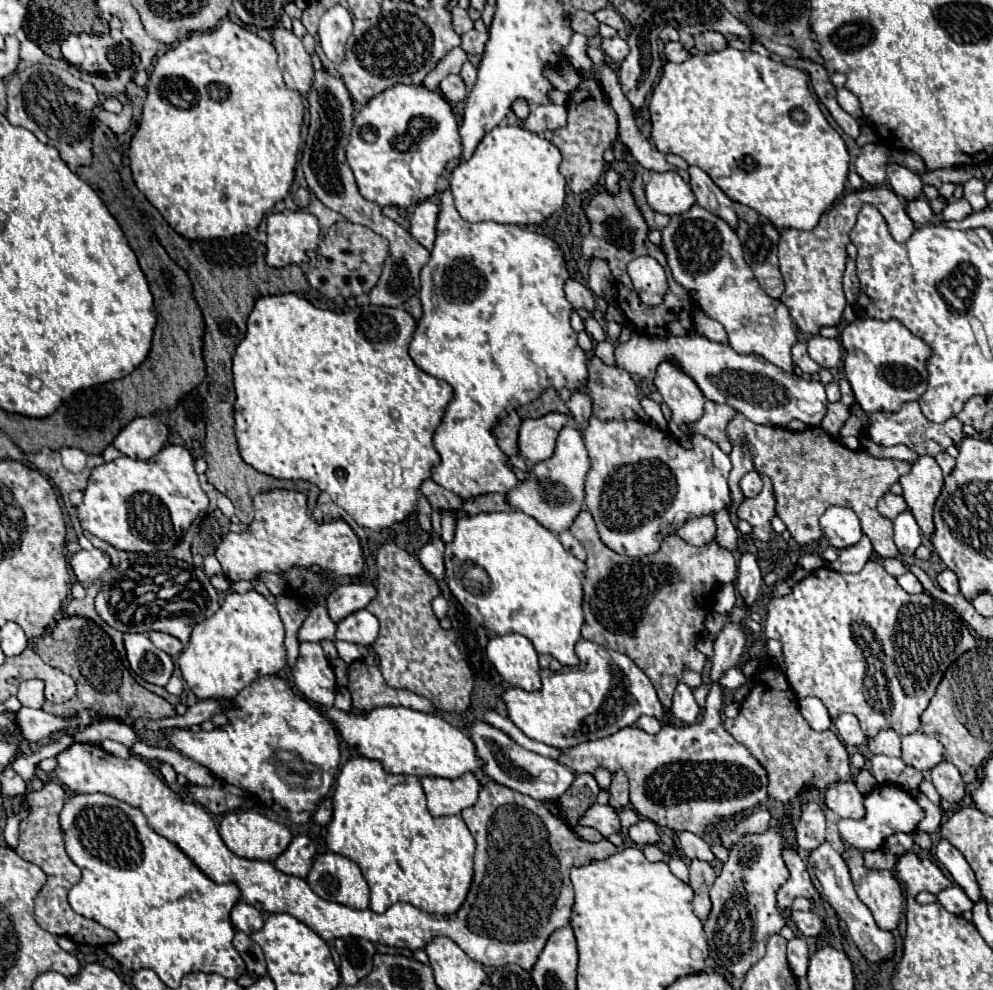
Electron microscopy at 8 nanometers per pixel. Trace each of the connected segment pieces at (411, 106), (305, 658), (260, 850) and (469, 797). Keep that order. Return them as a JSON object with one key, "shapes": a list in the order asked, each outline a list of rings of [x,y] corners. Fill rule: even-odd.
{"shapes":[[[[395,85],[385,89],[377,97],[373,97],[355,117],[355,125],[351,129],[351,139],[347,145],[347,161],[357,179],[357,187],[361,195],[369,201],[395,207],[417,205],[419,201],[429,199],[435,193],[435,185],[441,177],[447,175],[449,163],[461,159],[461,137],[457,131],[457,119],[451,111],[447,99],[429,91],[423,85]]],[[[301,643],[299,657],[291,669],[297,689],[315,703],[333,707],[335,699],[335,675],[319,643]]],[[[238,809],[225,815],[219,825],[219,835],[235,855],[261,861],[275,861],[275,857],[279,857],[279,853],[283,853],[291,843],[291,832],[285,825],[271,821],[253,809]]],[[[465,773],[453,781],[441,777],[423,777],[421,785],[433,817],[459,815],[463,809],[471,807],[479,795],[479,781],[473,773]]]]}

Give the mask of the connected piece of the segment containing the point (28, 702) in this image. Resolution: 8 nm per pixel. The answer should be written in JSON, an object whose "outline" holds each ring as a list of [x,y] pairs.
{"outline":[[[39,679],[23,681],[23,683],[19,685],[17,699],[21,701],[23,707],[39,709],[39,707],[43,705],[43,701],[45,701],[45,697],[43,697],[43,681],[39,681]]]}

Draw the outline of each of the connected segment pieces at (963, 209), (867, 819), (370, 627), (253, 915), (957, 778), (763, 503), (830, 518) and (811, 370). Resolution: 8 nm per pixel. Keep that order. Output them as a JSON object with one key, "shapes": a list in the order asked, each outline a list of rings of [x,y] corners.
{"shapes":[[[[965,199],[949,203],[945,207],[945,211],[943,211],[943,219],[945,221],[963,221],[969,215],[971,215],[971,207],[969,207],[969,203]]],[[[879,785],[875,787],[863,801],[865,817],[863,819],[841,819],[837,823],[839,835],[843,841],[851,841],[853,849],[859,851],[877,851],[885,843],[885,839],[893,833],[913,833],[917,823],[923,817],[917,801],[897,785]]],[[[367,609],[355,611],[349,617],[345,617],[337,625],[337,633],[335,633],[339,641],[349,641],[365,647],[369,647],[377,639],[377,635],[379,635],[379,621]]],[[[239,901],[231,909],[231,923],[235,929],[251,935],[263,927],[263,915],[255,907],[247,905],[245,901]]],[[[941,761],[939,765],[935,765],[931,769],[931,781],[933,781],[935,789],[939,791],[941,799],[945,799],[945,801],[959,803],[965,795],[965,783],[963,783],[959,771],[955,769],[955,765],[951,765],[949,761]]],[[[761,475],[763,481],[763,491],[755,499],[745,499],[739,509],[737,517],[745,519],[753,525],[751,539],[761,539],[761,541],[771,541],[773,531],[769,525],[769,519],[775,515],[775,495],[773,495],[773,485],[767,475]]],[[[829,507],[821,515],[821,531],[829,545],[833,545],[835,549],[851,547],[859,543],[863,535],[859,517],[847,507]]],[[[797,343],[793,347],[793,363],[803,371],[803,373],[809,373],[809,375],[815,375],[821,371],[821,367],[807,355],[807,345],[805,343]]]]}

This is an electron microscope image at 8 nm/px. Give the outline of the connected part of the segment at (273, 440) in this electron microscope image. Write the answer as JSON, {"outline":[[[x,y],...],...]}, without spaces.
{"outline":[[[295,293],[261,297],[247,321],[247,335],[237,345],[233,355],[233,379],[235,379],[235,431],[239,441],[239,453],[245,463],[249,463],[259,473],[277,477],[277,479],[305,479],[315,483],[321,491],[325,491],[333,503],[343,507],[359,527],[383,531],[393,523],[405,521],[405,517],[417,505],[417,493],[425,479],[431,477],[431,467],[439,463],[439,453],[433,447],[433,433],[439,427],[449,401],[453,399],[453,389],[449,383],[431,377],[423,369],[419,369],[409,357],[409,343],[417,329],[415,319],[397,307],[375,307],[365,305],[357,307],[351,313],[333,313],[313,307],[305,297]]]}

